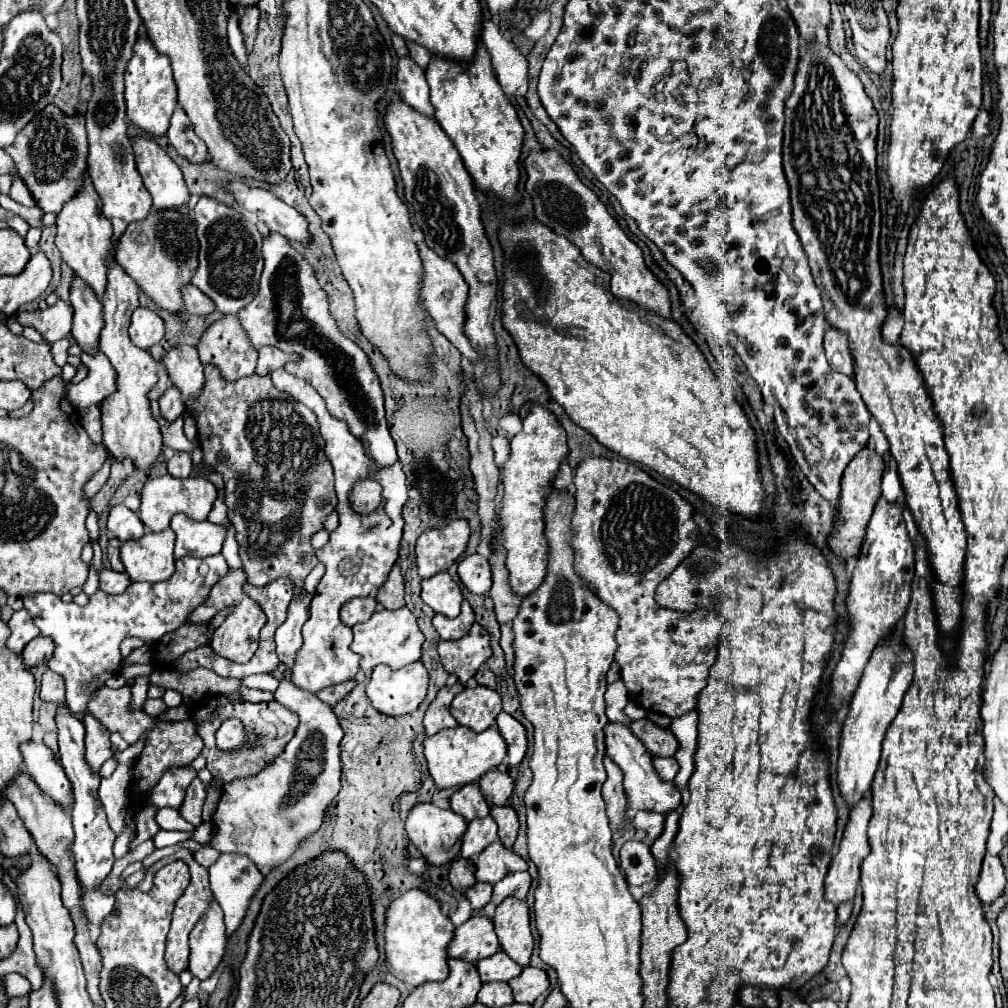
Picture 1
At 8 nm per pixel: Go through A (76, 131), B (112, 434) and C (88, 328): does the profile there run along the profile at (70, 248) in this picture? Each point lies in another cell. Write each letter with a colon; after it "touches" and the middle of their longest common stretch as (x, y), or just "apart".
A: touches (74, 195)
B: touches (107, 280)
C: touches (88, 286)

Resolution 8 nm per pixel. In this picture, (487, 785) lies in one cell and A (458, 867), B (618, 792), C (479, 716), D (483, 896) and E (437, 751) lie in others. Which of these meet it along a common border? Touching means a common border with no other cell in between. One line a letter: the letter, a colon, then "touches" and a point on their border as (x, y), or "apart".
A: apart
B: apart
C: apart
D: apart
E: touches (485, 774)

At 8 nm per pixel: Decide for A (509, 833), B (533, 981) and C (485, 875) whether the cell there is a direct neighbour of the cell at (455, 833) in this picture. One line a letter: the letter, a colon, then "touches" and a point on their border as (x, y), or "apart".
A: apart
B: apart
C: apart

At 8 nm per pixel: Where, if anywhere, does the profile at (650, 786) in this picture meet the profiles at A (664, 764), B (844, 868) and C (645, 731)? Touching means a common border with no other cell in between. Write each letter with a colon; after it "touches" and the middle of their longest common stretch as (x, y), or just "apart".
A: touches (657, 772)
B: apart
C: touches (640, 740)

